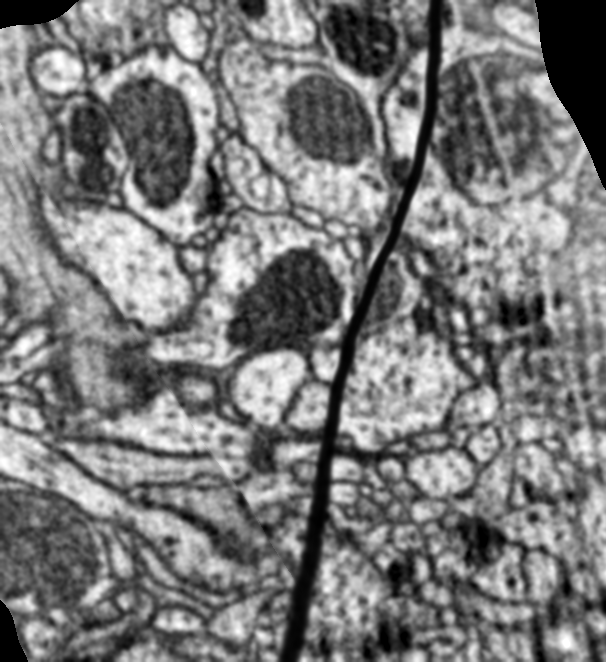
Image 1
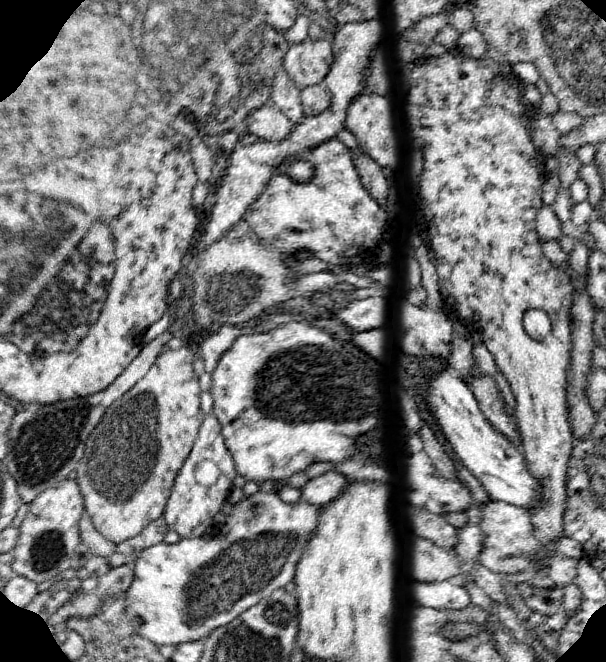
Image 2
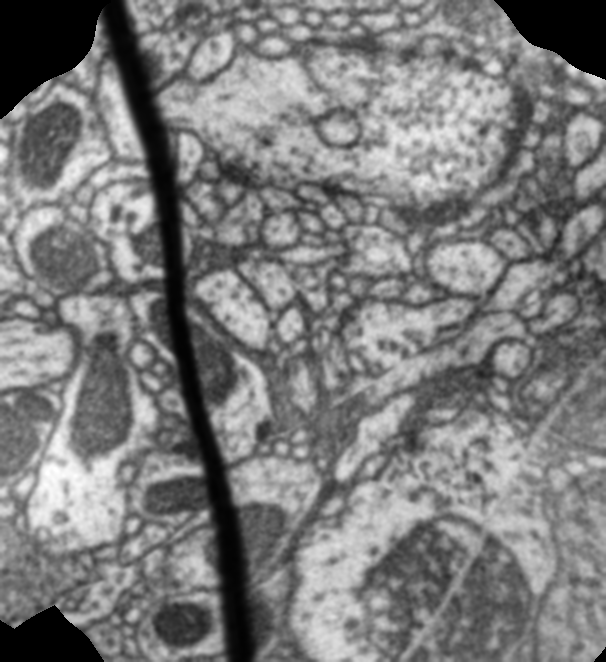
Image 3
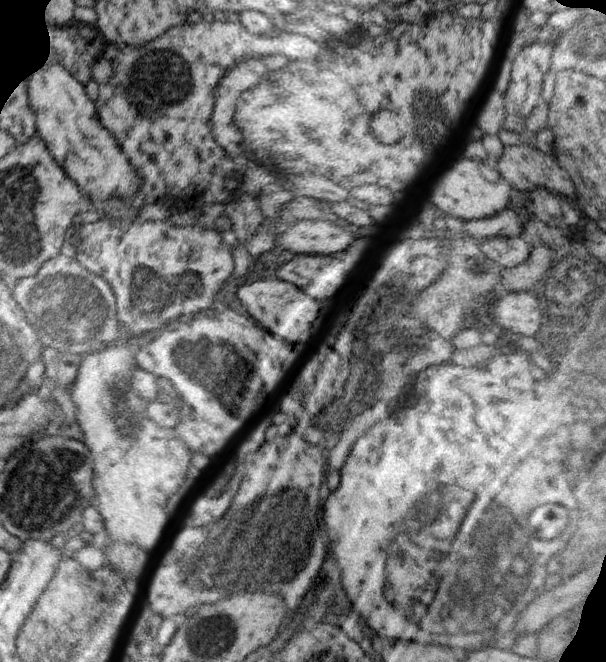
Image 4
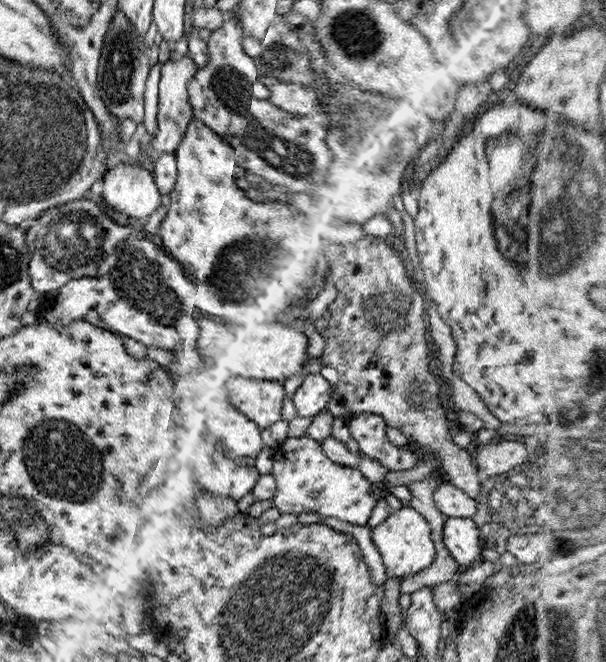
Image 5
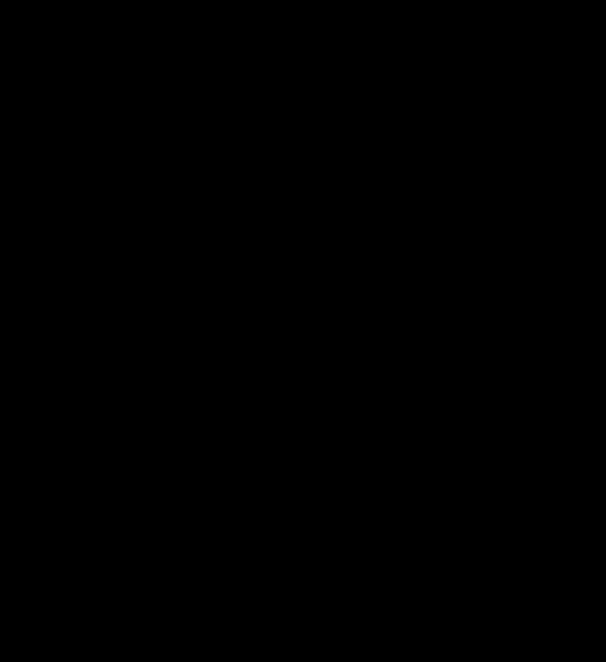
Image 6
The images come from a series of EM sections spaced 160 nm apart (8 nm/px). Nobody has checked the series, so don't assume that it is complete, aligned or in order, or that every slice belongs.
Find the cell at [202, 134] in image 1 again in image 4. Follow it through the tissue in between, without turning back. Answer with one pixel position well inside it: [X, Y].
[139, 458]

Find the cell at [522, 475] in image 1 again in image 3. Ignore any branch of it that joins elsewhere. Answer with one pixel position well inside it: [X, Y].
[560, 306]

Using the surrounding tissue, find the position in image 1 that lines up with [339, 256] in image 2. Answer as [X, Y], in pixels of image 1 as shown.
[363, 376]

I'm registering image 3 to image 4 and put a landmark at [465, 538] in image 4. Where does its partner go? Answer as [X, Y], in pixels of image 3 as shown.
[461, 576]

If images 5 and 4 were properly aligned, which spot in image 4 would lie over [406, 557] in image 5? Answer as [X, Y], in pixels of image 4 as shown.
[475, 166]

